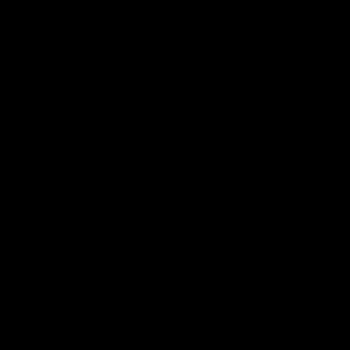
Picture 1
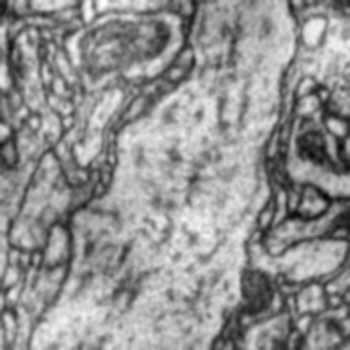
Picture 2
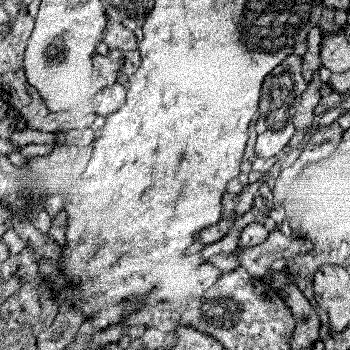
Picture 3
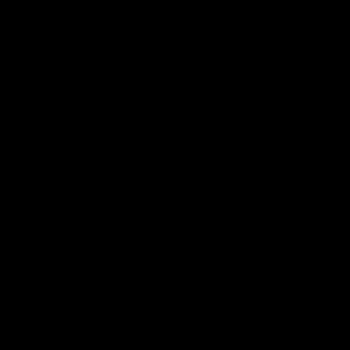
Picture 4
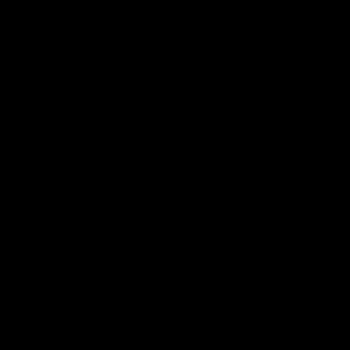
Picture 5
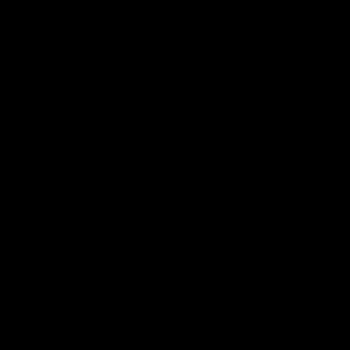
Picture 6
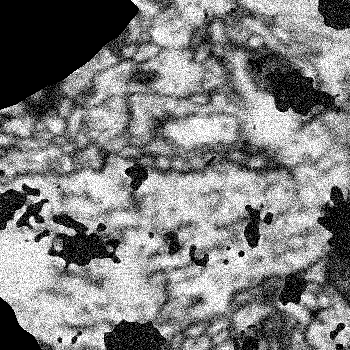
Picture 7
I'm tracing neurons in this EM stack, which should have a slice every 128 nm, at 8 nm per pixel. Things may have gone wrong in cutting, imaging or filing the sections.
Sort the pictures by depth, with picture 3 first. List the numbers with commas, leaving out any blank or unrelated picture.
3, 2, 7

